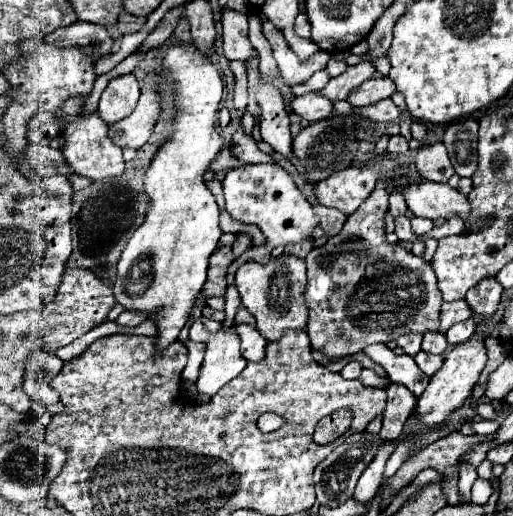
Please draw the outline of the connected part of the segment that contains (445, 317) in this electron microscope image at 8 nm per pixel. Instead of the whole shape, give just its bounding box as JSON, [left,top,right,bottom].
[438,300,472,332]

